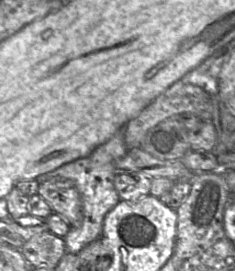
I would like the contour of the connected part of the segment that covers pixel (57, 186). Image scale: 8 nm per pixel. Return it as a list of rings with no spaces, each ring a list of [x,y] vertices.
[[[60,177],[42,178],[37,194],[49,204],[54,213],[62,216],[70,227],[80,225],[83,218],[82,200],[71,180]]]

